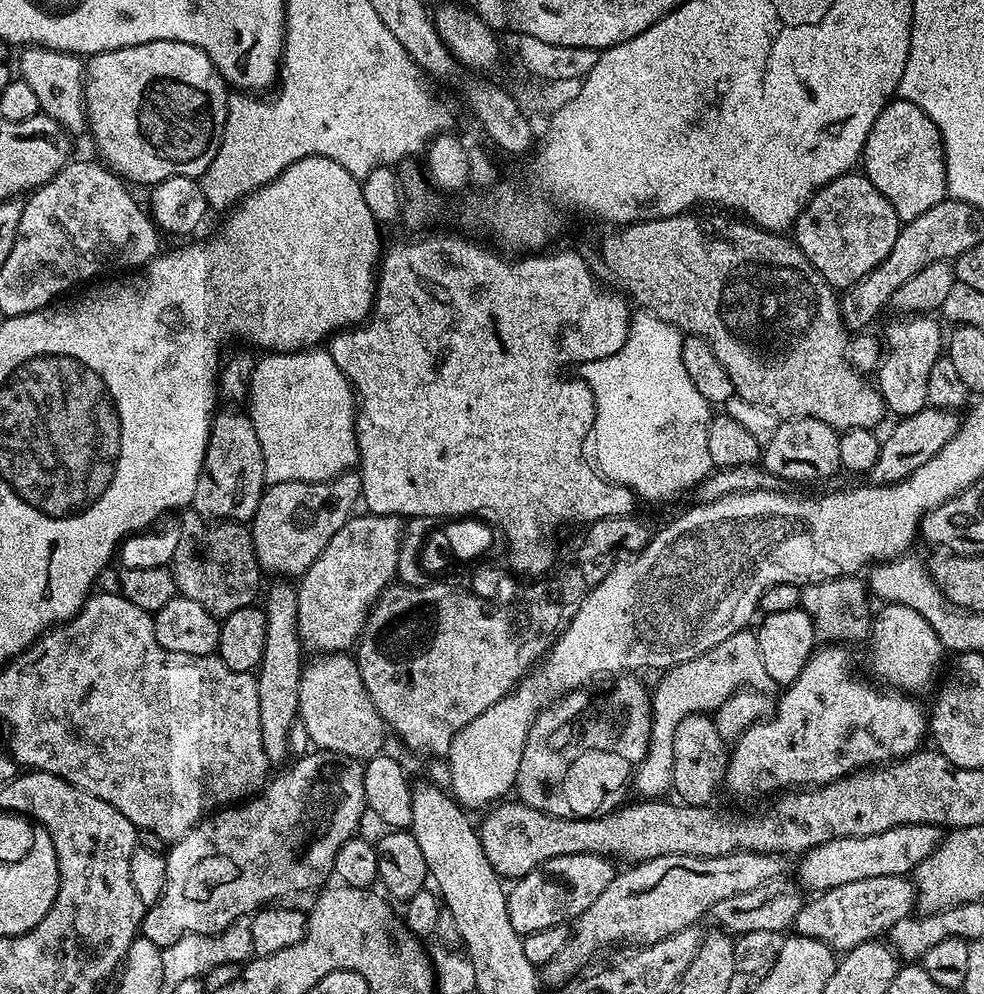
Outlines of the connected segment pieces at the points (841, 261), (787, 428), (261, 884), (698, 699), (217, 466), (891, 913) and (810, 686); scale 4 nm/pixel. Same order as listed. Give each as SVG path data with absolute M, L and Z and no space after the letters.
M849 174L816 189L796 220L794 239L802 254L806 254L814 270L822 274L828 285L834 290L843 290L861 280L866 274L870 274L874 266L878 266L888 257L890 249L894 247L894 238L898 238L901 227L902 222L894 206L885 198L882 190L878 190L878 186L874 186L874 182L870 182L863 174Z
M814 418L785 420L777 423L768 443L763 445L762 467L770 475L777 476L781 482L797 480L800 484L808 484L811 480L824 480L841 471L839 441L836 429L826 426L826 422L818 422Z
M323 750L309 751L295 763L289 772L273 775L255 798L209 815L175 841L169 847L172 849L167 849L164 892L160 901L144 913L143 939L163 950L189 934L218 936L239 916L251 917L257 910L283 901L290 894L312 892L325 883L323 880L330 876L338 850L357 835L359 828L356 827L366 816L364 764Z
M752 630L735 632L726 642L718 642L706 654L690 662L667 669L656 684L652 698L652 737L646 754L634 769L630 788L637 792L637 797L645 800L658 800L672 792L674 778L674 730L678 722L690 714L712 714L722 706L733 693L741 689L764 690L770 681L763 669L763 660L757 655L757 633Z
M243 411L222 412L212 417L212 429L208 435L208 449L204 455L202 470L198 474L198 486L194 486L191 507L212 522L226 520L248 522L258 510L258 502L266 487L262 446L258 446L258 434L254 434L254 426L249 416Z
M902 876L862 878L858 882L846 882L846 886L834 886L830 890L813 895L798 914L794 925L797 936L814 938L828 944L837 953L845 954L863 943L879 941L902 918L913 915L916 890L911 879Z
M817 647L796 680L781 691L784 693L775 701L775 712L750 725L731 745L726 781L729 789L740 788L744 796L764 796L767 792L780 794L785 790L829 784L869 766L903 760L923 745L920 743L926 740L930 724L918 699L903 691L875 688L870 681L855 676L852 656L844 648L847 647Z

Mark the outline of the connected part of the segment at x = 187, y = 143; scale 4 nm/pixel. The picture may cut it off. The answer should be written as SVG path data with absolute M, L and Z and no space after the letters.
M155 40L145 44L137 44L135 48L119 48L109 52L100 52L97 56L89 56L84 69L84 108L88 112L88 132L100 151L99 159L107 167L111 168L117 176L125 181L136 184L148 184L154 186L166 178L175 176L191 176L199 178L214 162L214 154L218 154L218 146L222 142L222 134L226 126L226 114L228 113L229 85L225 84L220 76L220 71L210 62L210 58L198 46L190 46L186 42L177 40Z

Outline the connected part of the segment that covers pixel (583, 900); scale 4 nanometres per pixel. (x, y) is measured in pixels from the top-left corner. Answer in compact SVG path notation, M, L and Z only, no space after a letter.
M566 854L547 860L507 889L510 926L523 934L574 922L610 886L617 871L617 865L609 857L594 854Z

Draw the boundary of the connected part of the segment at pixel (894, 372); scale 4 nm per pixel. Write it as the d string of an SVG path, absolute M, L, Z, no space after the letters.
M908 314L896 319L900 320L894 321L884 332L887 351L880 357L880 366L874 373L874 380L887 411L891 415L893 412L893 417L903 418L918 414L918 410L929 407L926 385L930 378L930 369L942 354L942 336L940 340L940 328L932 321L931 315Z

